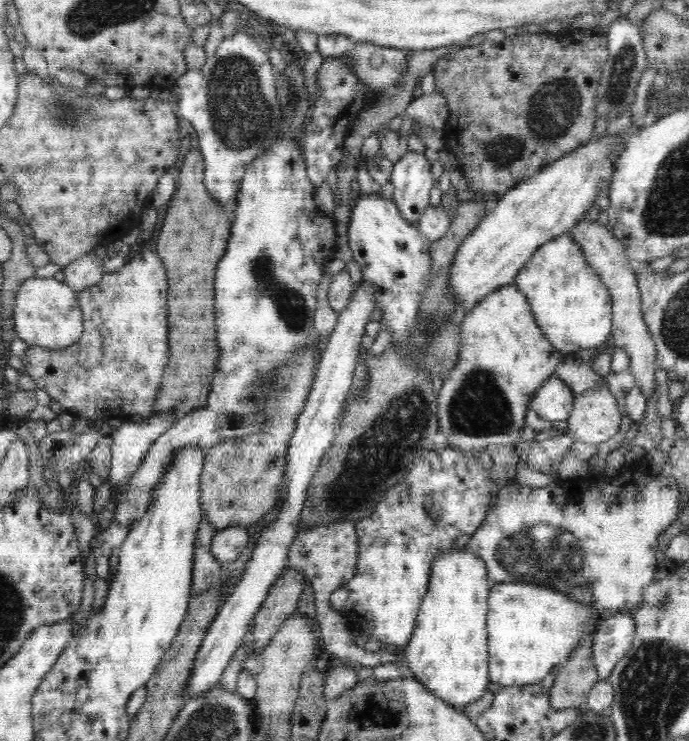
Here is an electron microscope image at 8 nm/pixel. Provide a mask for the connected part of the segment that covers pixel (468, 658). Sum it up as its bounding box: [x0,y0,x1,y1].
[399,550,491,711]

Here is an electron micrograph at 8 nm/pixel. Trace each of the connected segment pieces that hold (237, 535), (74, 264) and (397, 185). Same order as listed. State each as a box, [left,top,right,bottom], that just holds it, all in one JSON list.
[[211,526,250,565],[62,253,106,292],[391,150,434,226]]

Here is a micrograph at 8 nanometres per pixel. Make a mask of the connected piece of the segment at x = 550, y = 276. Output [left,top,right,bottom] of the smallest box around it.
[514,234,612,357]

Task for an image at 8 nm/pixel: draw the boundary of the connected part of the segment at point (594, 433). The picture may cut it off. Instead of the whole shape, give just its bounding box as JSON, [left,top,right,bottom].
[565,386,621,445]

